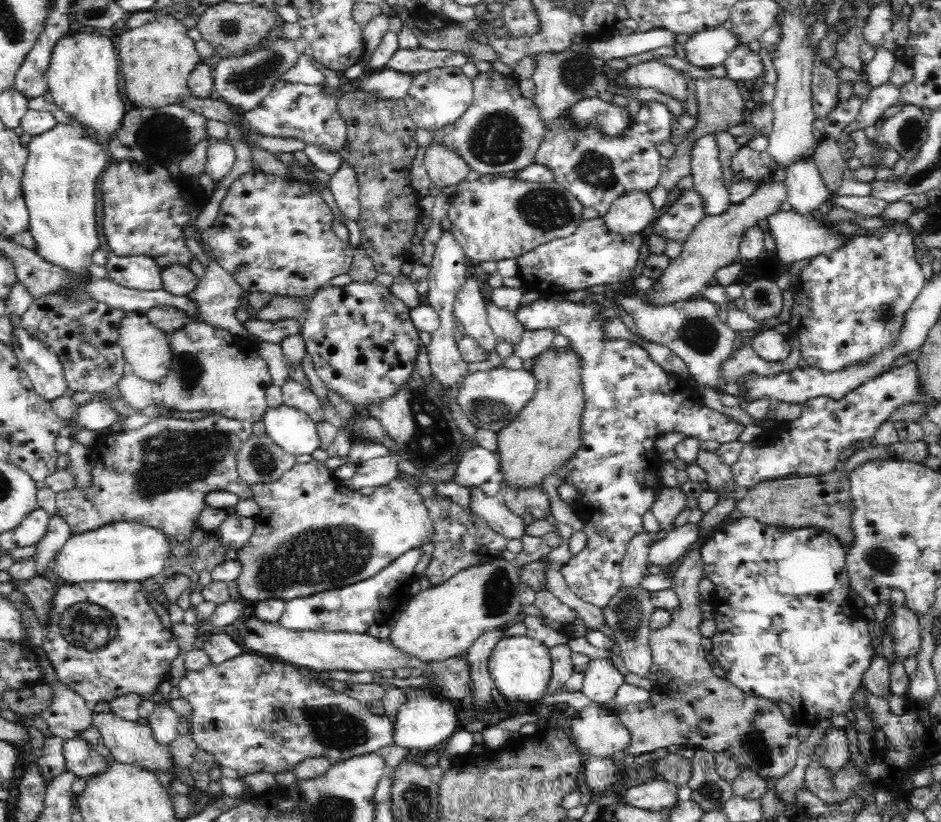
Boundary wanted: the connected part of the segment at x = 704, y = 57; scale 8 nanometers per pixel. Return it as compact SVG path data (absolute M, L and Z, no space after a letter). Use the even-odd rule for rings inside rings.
M726 21L720 26L691 34L684 42L685 59L692 66L701 69L723 66L729 54L740 45L737 44L738 34L729 29L730 25L729 21Z

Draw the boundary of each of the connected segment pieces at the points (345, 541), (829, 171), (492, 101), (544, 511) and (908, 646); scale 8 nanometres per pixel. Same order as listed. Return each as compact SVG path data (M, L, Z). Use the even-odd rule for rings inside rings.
M312 459L306 463L296 463L294 468L284 472L278 480L250 485L248 497L253 498L260 505L260 514L253 518L260 518L264 522L264 526L258 526L258 519L256 519L256 526L254 526L252 536L250 536L247 544L238 550L238 558L236 560L242 564L242 571L238 576L237 582L242 599L254 603L262 600L284 600L288 602L296 598L306 598L318 592L328 592L357 584L377 576L386 566L389 566L406 552L433 542L434 525L429 515L429 509L426 508L425 498L420 493L417 493L416 489L408 481L404 481L398 476L394 477L394 480L390 480L388 484L376 487L371 495L364 495L359 491L353 491L348 494L342 485L342 481L334 477L333 471L324 465L324 461Z
M828 135L826 139L819 141L819 146L812 156L820 175L822 175L822 181L824 181L824 185L826 185L830 194L837 194L846 167L844 148L838 142L838 137Z
M494 68L480 72L471 82L472 105L459 120L434 131L433 143L450 148L466 161L470 170L481 175L504 174L530 166L547 132L535 101L521 94L520 81L513 74L504 76Z
M502 484L498 496L508 509L522 516L526 526L534 520L547 518L550 511L550 500L546 491L540 486L539 490L516 490L512 486Z
M906 603L902 608L895 608L895 618L891 627L893 631L893 643L895 648L895 663L898 659L906 662L905 658L915 658L920 650L920 619L916 612L911 612Z

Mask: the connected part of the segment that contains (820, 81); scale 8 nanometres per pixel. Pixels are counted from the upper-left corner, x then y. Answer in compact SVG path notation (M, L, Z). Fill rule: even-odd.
M819 60L815 61L815 69L811 78L814 113L817 119L826 119L840 103L838 85L841 83L837 72Z

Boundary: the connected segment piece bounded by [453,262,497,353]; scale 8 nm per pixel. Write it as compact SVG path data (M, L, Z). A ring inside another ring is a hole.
M473 263L466 264L465 279L453 304L453 315L462 324L466 335L476 339L489 353L497 346L497 336L487 321L487 300L480 291L480 282L472 276Z

